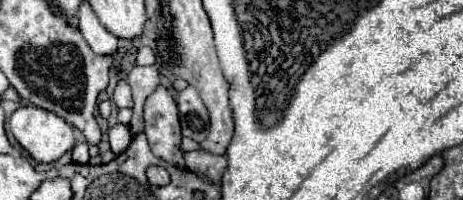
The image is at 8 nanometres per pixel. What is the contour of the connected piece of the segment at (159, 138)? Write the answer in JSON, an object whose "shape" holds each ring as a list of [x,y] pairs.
{"shape":[[[162,85],[148,97],[144,105],[144,119],[144,133],[148,137],[152,153],[168,161],[170,165],[182,169],[184,157],[180,151],[182,133],[178,121],[178,107],[168,89],[164,89]]]}

